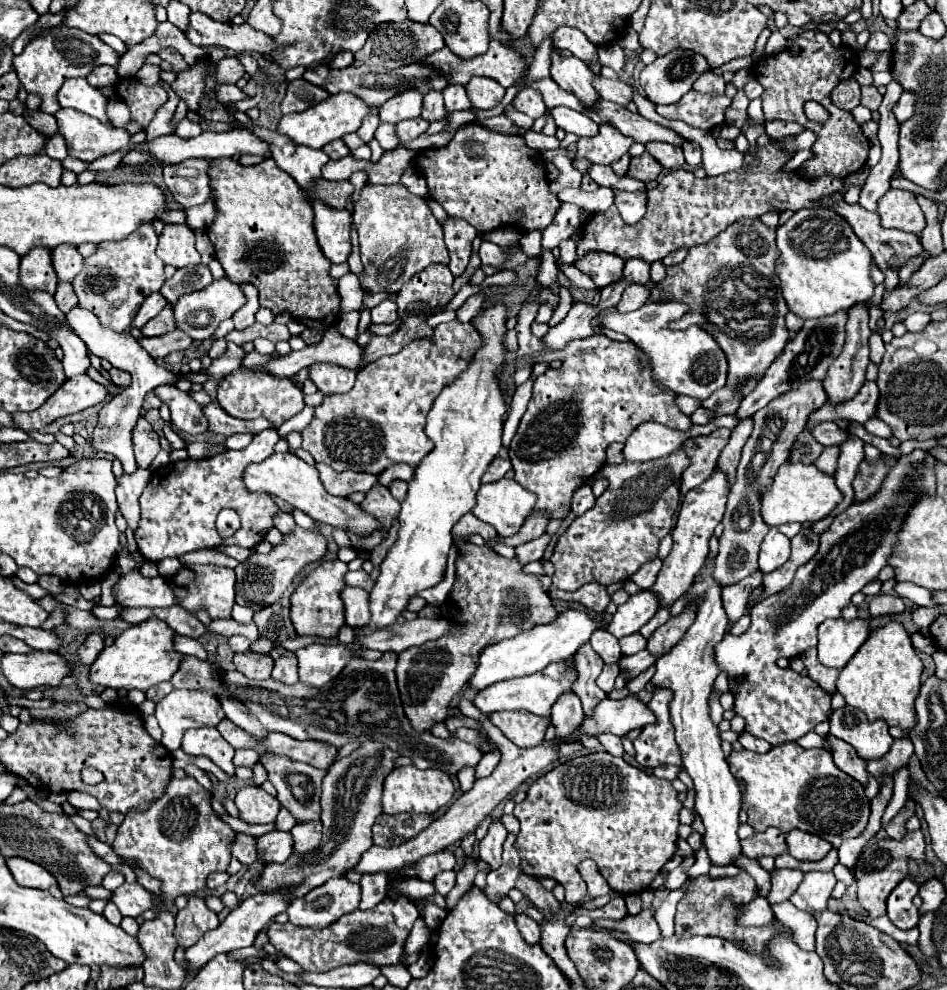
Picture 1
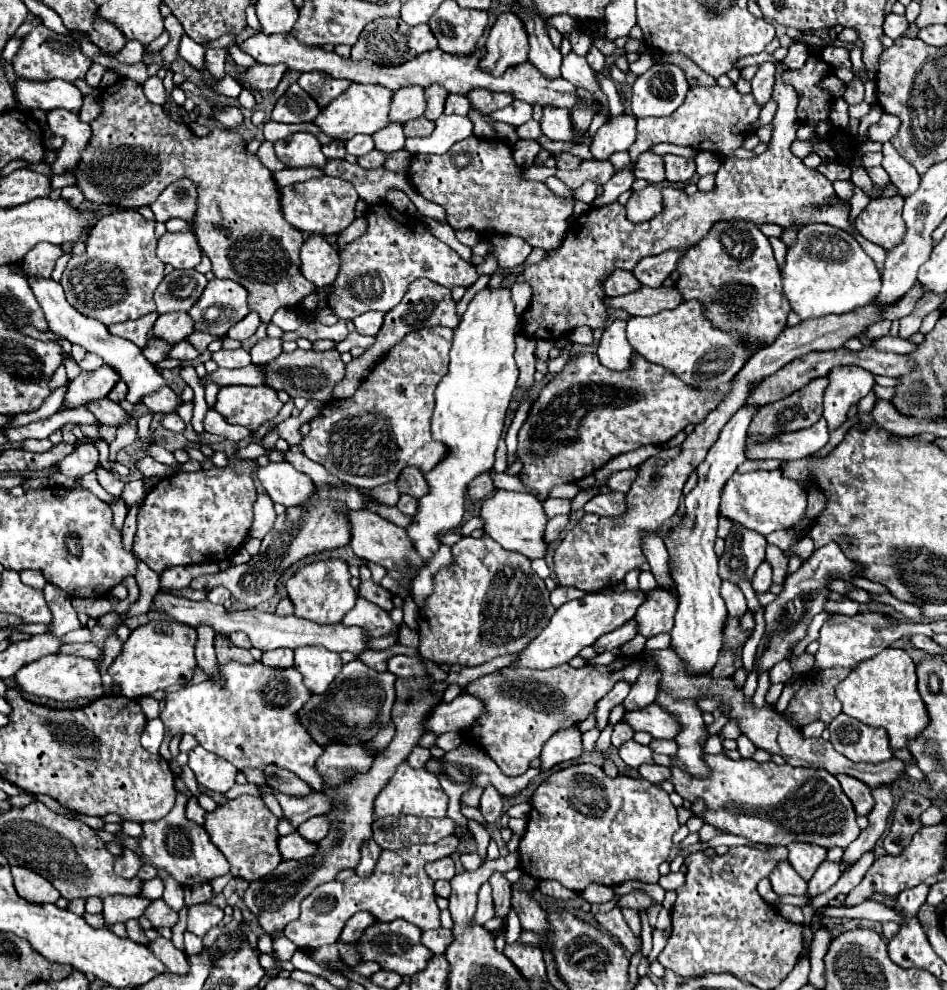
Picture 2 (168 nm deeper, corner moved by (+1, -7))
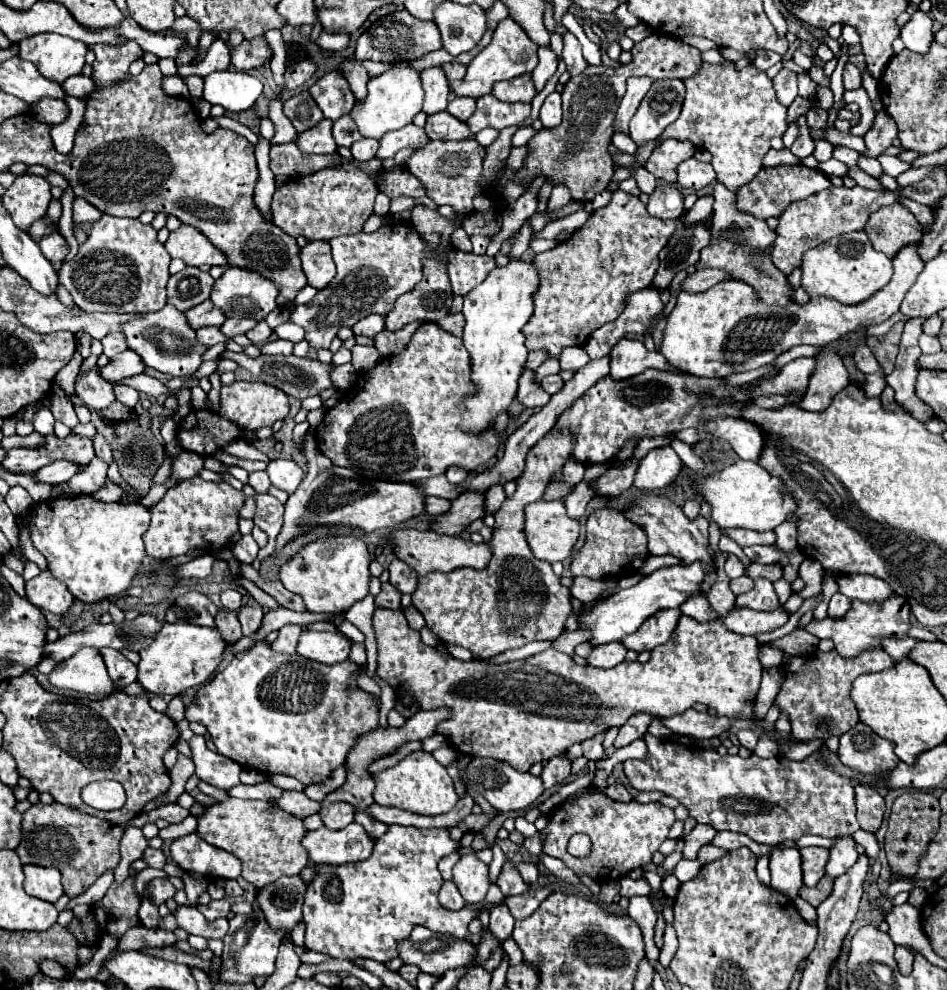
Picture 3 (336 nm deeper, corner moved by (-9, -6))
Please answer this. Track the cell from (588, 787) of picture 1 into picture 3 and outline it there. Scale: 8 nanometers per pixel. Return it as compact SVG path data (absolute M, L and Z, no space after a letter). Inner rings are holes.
M588 791L574 805L560 805L548 815L542 851L562 859L574 873L588 873L598 883L616 881L628 871L652 861L652 855L658 851L660 843L666 841L666 835L674 821L676 819L672 809L660 803L618 803L608 799L608 795L604 793ZM576 833L584 833L592 841L592 849L586 857L574 857L566 851L570 835Z

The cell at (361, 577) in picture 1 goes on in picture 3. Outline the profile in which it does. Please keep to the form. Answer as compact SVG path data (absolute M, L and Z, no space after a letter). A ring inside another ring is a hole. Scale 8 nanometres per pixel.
M390 583L382 585L382 591L376 595L376 607L382 609L400 609L400 591Z

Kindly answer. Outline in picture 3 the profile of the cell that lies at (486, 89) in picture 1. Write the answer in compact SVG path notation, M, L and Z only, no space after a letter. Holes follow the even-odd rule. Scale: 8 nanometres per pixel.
M528 73L528 75L512 77L508 81L500 81L500 83L494 85L492 95L498 97L500 101L506 101L506 103L516 103L516 101L530 103L534 99L534 95L536 95L532 75Z

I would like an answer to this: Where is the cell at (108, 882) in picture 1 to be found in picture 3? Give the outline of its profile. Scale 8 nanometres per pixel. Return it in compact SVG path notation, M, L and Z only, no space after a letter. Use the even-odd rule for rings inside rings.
M148 847L146 851L144 851L144 857L142 857L150 867L154 867L154 869L164 869L164 865L166 865L166 855L160 851L160 849L152 849L152 847Z

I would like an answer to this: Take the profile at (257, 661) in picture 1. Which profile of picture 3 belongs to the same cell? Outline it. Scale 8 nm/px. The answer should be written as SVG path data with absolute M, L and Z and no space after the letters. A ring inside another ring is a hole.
M218 609L218 617L216 619L216 627L218 631L222 633L222 637L228 641L228 643L236 643L240 639L240 621L236 617L234 611L228 611L228 609Z

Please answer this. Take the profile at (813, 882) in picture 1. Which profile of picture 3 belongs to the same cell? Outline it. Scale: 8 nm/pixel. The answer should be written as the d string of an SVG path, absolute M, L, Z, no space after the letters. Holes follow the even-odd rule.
M852 835L836 839L836 843L830 847L830 861L826 865L826 875L836 879L838 875L846 873L856 859L858 859L858 851Z

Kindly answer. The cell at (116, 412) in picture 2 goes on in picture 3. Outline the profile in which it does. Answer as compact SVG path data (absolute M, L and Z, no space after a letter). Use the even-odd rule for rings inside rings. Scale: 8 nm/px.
M94 367L76 377L76 395L84 401L88 409L104 409L116 399L110 385L112 383L100 377L100 369Z

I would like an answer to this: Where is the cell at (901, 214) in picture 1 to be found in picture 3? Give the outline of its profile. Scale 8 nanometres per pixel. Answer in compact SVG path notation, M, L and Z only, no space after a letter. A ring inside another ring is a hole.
M888 205L870 215L864 229L876 251L894 259L898 249L920 241L922 229L914 215L902 205Z

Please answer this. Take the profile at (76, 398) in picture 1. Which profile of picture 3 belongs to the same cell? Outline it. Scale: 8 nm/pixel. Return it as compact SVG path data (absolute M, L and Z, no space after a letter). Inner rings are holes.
M126 349L126 351L118 353L118 357L110 359L110 363L100 369L100 373L106 381L116 383L116 381L122 381L126 377L140 375L144 369L146 369L146 365L144 365L142 357L138 357L138 353Z

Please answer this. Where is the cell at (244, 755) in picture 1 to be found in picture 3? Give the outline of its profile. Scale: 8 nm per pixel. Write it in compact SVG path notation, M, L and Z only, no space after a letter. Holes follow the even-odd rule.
M272 775L270 777L272 783L280 789L292 789L292 791L304 791L306 789L306 783L298 781L298 779L292 779L292 777L284 777L284 775Z

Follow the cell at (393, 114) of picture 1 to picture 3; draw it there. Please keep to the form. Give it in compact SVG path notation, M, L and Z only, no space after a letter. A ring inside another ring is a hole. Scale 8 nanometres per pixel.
M442 67L424 69L420 73L420 79L422 79L422 87L426 91L422 111L426 115L434 115L438 111L444 111L448 105L448 97L450 97L450 87L448 87L448 79L444 75L444 69Z

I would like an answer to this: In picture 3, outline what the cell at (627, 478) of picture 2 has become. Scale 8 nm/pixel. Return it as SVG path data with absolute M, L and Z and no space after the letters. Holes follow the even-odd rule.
M670 445L652 449L640 461L638 473L634 477L634 485L640 491L654 491L666 487L678 477L680 469L682 469L682 461Z

